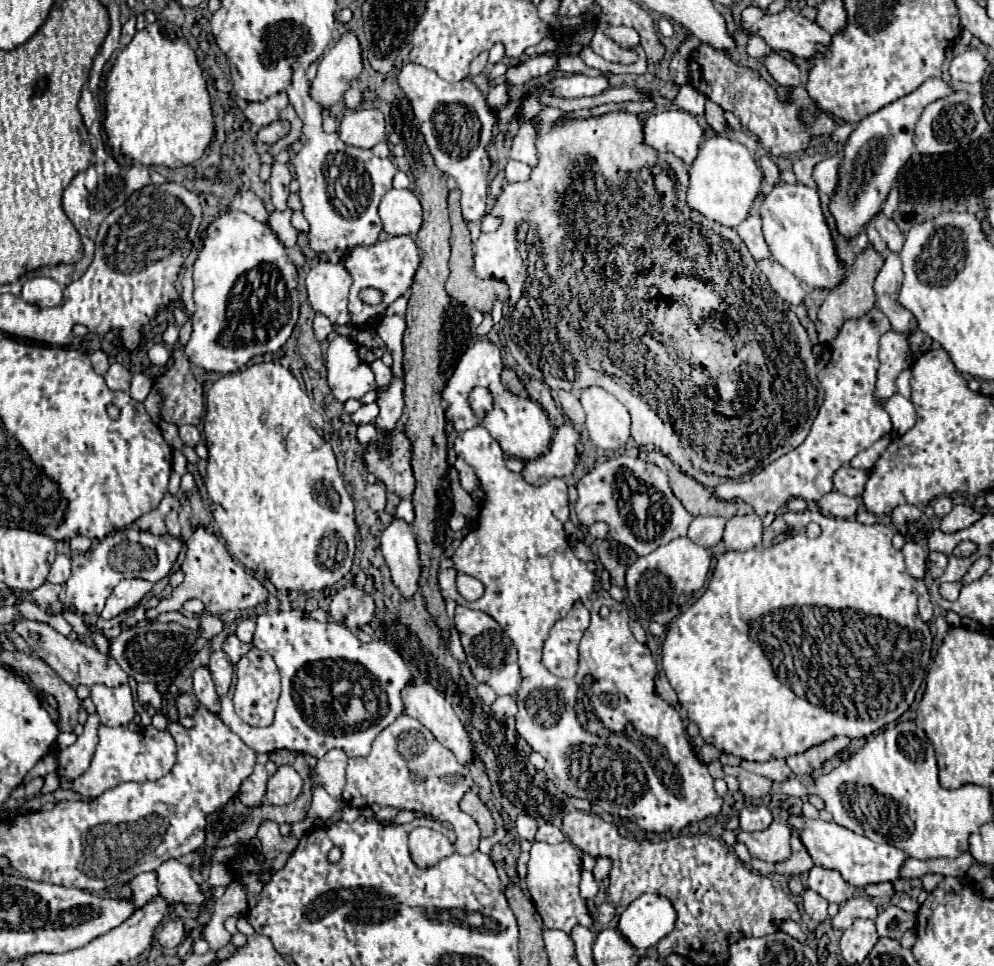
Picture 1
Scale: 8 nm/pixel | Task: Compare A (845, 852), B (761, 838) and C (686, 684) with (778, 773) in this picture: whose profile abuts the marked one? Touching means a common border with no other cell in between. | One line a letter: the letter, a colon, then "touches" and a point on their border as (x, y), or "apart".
A: apart
B: apart
C: touches (763, 761)

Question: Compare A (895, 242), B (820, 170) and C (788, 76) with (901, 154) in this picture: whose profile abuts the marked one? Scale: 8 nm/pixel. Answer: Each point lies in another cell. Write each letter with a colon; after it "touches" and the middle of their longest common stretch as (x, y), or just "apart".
A: touches (874, 215)
B: touches (837, 177)
C: apart

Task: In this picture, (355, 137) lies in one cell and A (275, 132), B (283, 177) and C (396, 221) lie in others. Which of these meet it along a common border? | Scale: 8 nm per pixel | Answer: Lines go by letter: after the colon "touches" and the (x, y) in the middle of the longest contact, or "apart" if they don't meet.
A: apart
B: apart
C: apart

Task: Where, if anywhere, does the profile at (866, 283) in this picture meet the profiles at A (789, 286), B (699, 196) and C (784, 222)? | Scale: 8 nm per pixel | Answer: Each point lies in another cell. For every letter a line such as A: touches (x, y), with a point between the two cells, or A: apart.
A: apart
B: apart
C: touches (841, 282)

